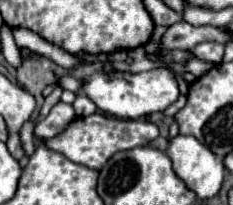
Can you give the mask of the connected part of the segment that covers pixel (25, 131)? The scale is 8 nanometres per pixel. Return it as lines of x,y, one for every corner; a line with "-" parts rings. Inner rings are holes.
34,119
34,121
28,121
24,127
22,127
22,133
20,133
20,137
22,137
22,147
24,147
24,151
26,151
26,155
32,155
34,153
34,125
38,123
38,119

